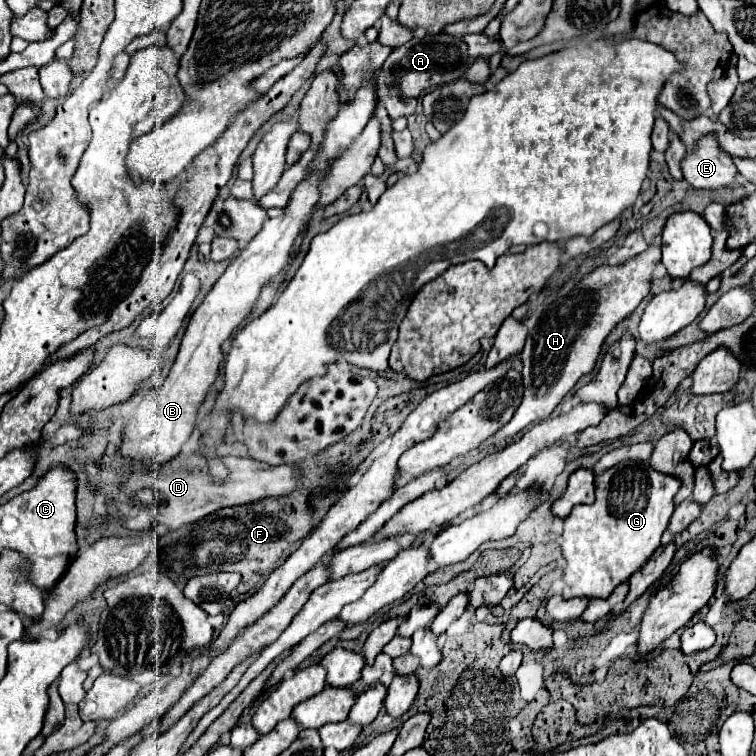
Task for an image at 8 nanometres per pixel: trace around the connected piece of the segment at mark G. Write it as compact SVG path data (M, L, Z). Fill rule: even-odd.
M620 463L610 471L604 471L596 477L596 501L592 505L578 505L564 519L562 533L562 555L566 559L564 567L564 589L562 597L586 597L586 599L606 599L620 583L624 583L632 573L640 571L642 565L652 557L652 553L660 547L660 537L670 523L674 513L674 495L680 485L672 475L662 475L648 467L648 463ZM568 559L588 559L586 563L570 563Z

